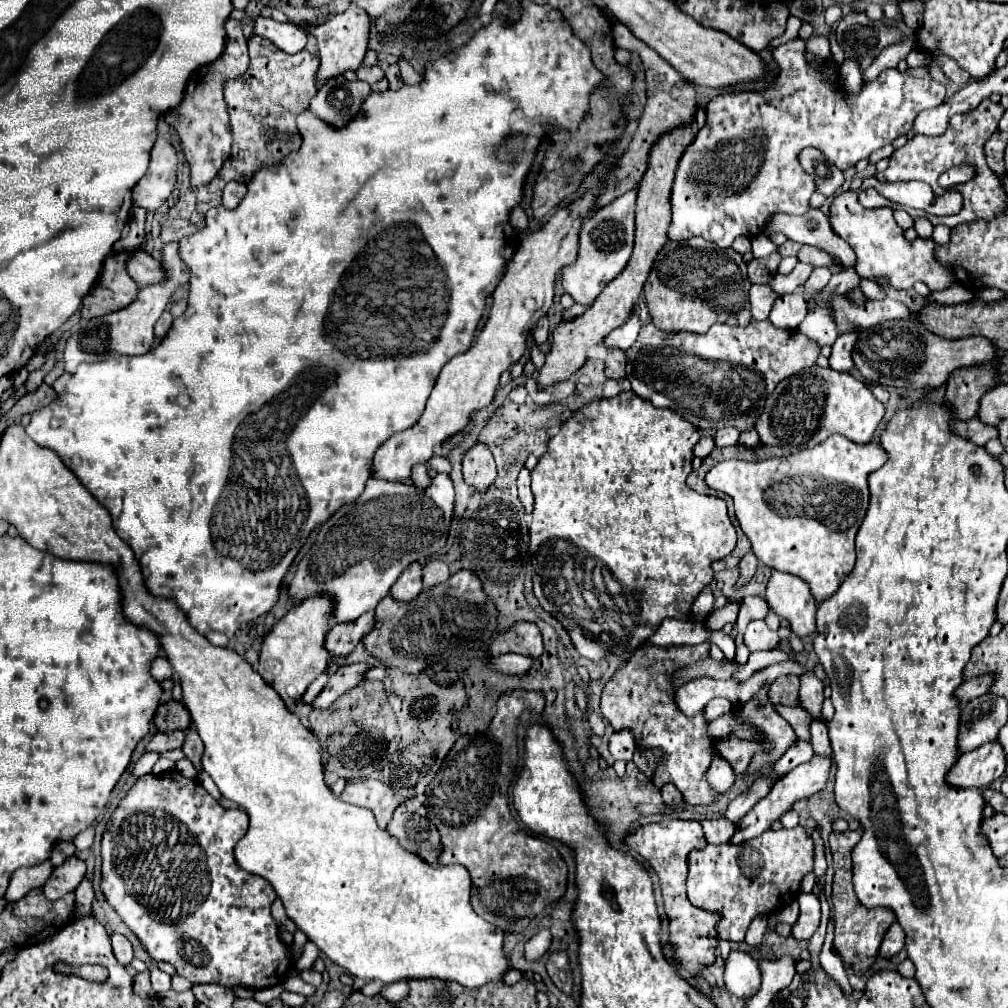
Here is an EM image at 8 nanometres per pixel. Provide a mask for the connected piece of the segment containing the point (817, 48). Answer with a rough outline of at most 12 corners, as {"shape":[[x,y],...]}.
{"shape":[[826,36],[806,40],[806,50],[828,58],[830,44]]}

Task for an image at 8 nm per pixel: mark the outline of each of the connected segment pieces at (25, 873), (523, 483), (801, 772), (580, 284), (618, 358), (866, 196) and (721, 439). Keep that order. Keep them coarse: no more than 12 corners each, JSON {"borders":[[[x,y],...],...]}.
{"borders":[[[50,860],[16,870],[4,898],[8,902],[42,888],[52,874]],[[520,470],[518,496],[526,512],[532,512],[534,496],[530,492],[530,470]],[[832,758],[784,774],[740,822],[732,842],[766,832],[802,798],[824,790]],[[630,190],[584,220],[562,268],[574,302],[592,304],[634,246]],[[610,348],[606,356],[606,376],[624,378],[626,354]],[[862,190],[860,204],[864,208],[888,206],[893,211],[903,207],[876,190]],[[736,428],[718,430],[716,446],[734,446],[740,438]]]}

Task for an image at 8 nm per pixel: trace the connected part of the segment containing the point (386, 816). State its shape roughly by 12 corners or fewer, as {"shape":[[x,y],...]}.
{"shape":[[378,780],[346,784],[340,800],[372,810],[382,830],[403,798]]}

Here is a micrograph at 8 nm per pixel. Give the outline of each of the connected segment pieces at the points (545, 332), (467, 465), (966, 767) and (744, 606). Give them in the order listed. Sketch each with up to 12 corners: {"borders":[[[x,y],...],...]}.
{"borders":[[[541,318],[531,334],[537,345],[549,338],[549,321]],[[482,442],[462,458],[464,480],[484,492],[496,478],[494,458]],[[998,742],[960,754],[948,784],[986,788],[1006,770]],[[746,596],[740,602],[738,630],[752,620],[762,620],[768,604],[762,596]]]}

